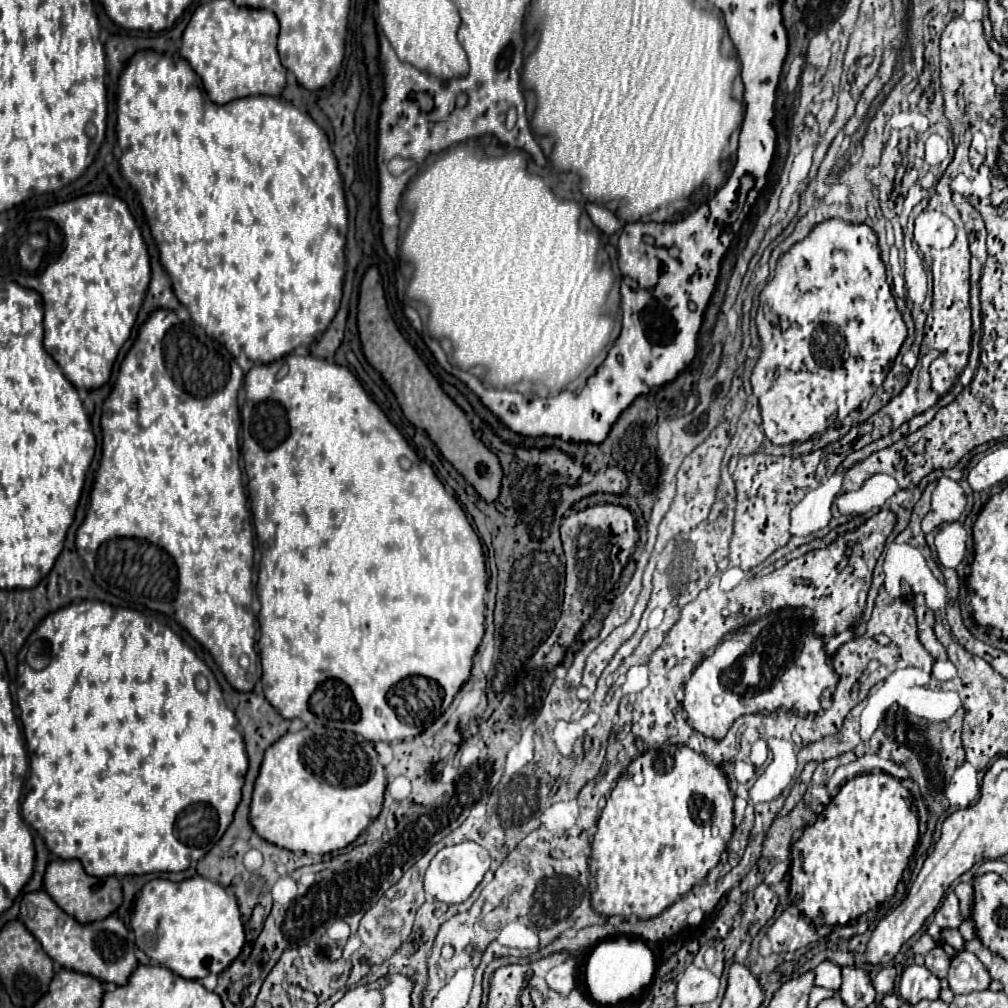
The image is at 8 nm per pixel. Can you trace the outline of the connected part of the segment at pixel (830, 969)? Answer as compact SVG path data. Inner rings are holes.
M822 962L822 964L814 970L814 974L816 974L814 984L838 992L838 990L840 990L840 984L842 984L840 972L842 972L840 966L836 966L834 962Z

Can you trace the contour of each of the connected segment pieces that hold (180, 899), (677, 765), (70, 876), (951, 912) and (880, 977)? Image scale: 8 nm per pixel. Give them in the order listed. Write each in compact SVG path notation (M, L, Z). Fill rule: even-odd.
M202 876L184 882L150 880L134 900L132 930L136 946L154 962L188 980L224 972L246 944L238 900L226 888Z
M670 746L668 750L648 750L646 754L638 756L628 768L626 768L626 774L618 780L616 788L612 790L602 814L600 814L600 820L598 820L598 830L594 834L594 840L591 843L591 856L589 859L590 869L590 884L589 889L592 895L592 908L602 914L602 916L622 916L622 918L628 918L628 916L638 916L640 920L648 920L648 918L654 918L658 914L662 914L668 906L672 906L678 898L682 898L688 890L692 890L694 884L700 884L706 874L720 862L720 856L722 852L726 850L730 838L732 838L732 832L734 832L734 802L732 802L732 792L728 788L728 778L726 774L722 772L722 768L714 766L712 762L708 762L702 754L690 750L688 746ZM640 774L644 778L642 784L636 784L634 782L634 776Z
M52 860L44 876L44 890L52 900L80 924L90 924L112 916L122 906L122 886L118 878L94 878L82 870L80 862Z
M950 892L944 898L940 910L934 912L934 920L932 920L932 924L928 926L926 932L936 940L936 944L942 944L942 932L958 928L962 924L962 920L964 918L958 912L958 898L956 898L954 892Z
M884 966L874 978L872 978L872 986L874 986L874 990L878 992L878 994L882 994L882 996L886 996L886 994L890 994L892 992L892 988L894 988L894 978L896 978L896 970L894 970L894 966Z

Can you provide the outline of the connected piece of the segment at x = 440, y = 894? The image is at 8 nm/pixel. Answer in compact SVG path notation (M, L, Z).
M462 842L456 846L442 848L430 862L426 876L424 876L424 890L440 902L458 904L464 902L474 888L482 882L484 874L490 868L490 854L476 842Z

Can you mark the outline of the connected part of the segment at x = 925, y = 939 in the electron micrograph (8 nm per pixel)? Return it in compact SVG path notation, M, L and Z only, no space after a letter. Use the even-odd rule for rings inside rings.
M924 934L924 936L920 936L920 940L914 944L914 952L916 954L922 954L922 956L926 956L930 950L934 948L934 940L928 936L928 934Z

